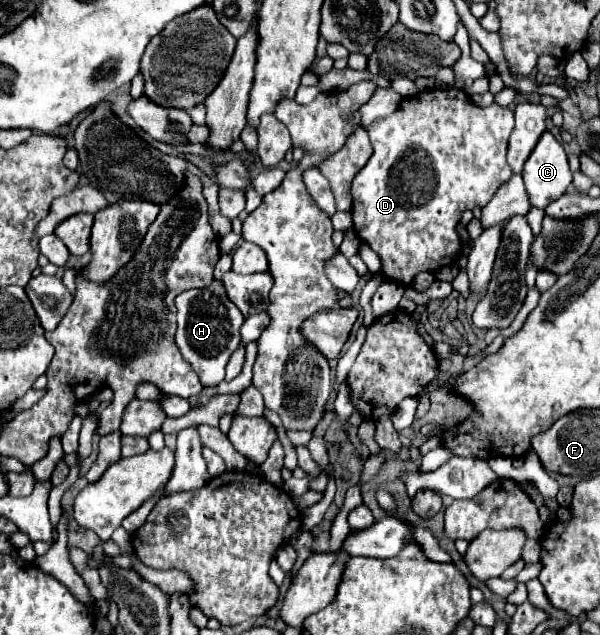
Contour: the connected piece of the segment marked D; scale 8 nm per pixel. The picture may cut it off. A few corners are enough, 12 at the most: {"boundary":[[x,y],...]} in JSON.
{"boundary":[[456,87],[366,127],[356,235],[410,285],[512,177],[514,113]]}

